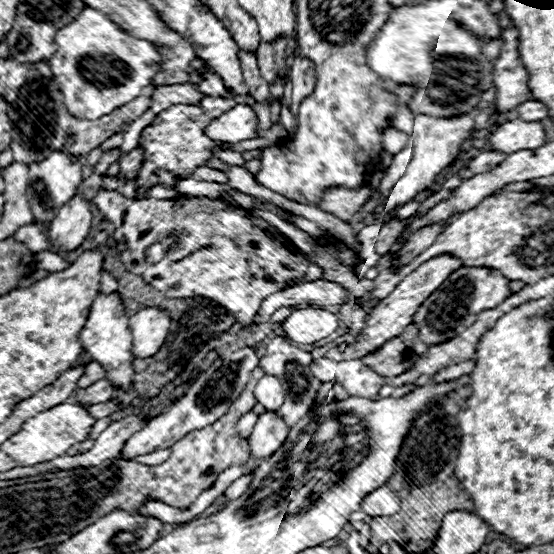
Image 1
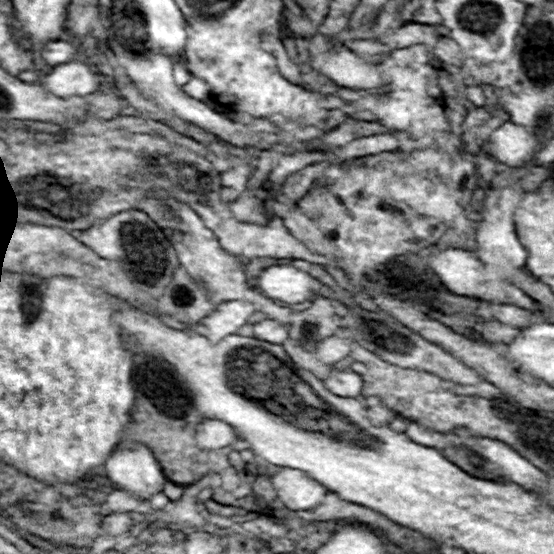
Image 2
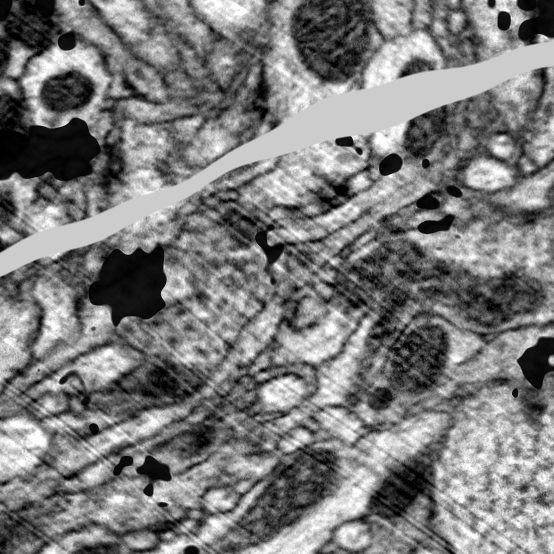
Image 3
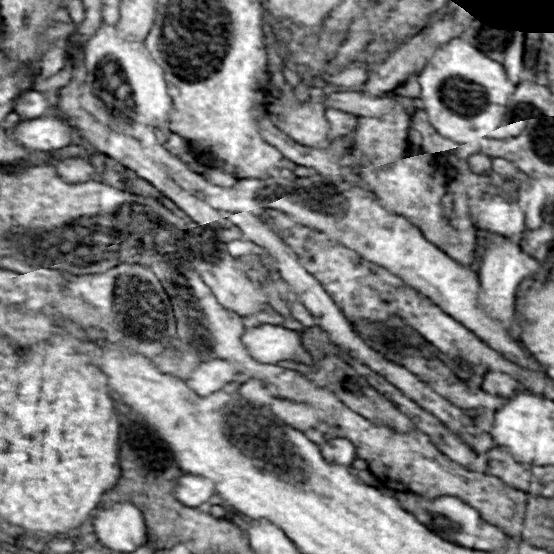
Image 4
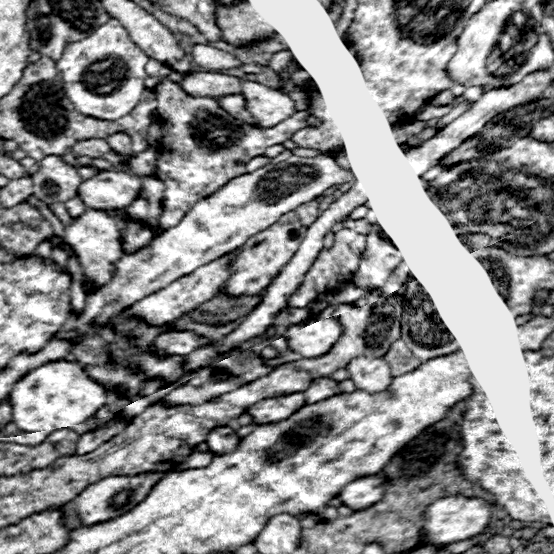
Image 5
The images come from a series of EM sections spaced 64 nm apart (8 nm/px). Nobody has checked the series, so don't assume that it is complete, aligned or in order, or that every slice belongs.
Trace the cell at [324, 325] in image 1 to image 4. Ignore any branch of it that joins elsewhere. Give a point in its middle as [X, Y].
[269, 343]

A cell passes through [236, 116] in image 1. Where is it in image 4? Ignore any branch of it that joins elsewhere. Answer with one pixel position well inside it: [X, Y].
[306, 126]

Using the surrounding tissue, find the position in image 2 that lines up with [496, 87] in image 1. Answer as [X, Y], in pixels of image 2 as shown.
[96, 24]

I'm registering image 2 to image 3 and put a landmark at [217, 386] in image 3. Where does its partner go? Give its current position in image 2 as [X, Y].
[346, 273]

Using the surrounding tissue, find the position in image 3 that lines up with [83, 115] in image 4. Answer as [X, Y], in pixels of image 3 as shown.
[454, 156]

